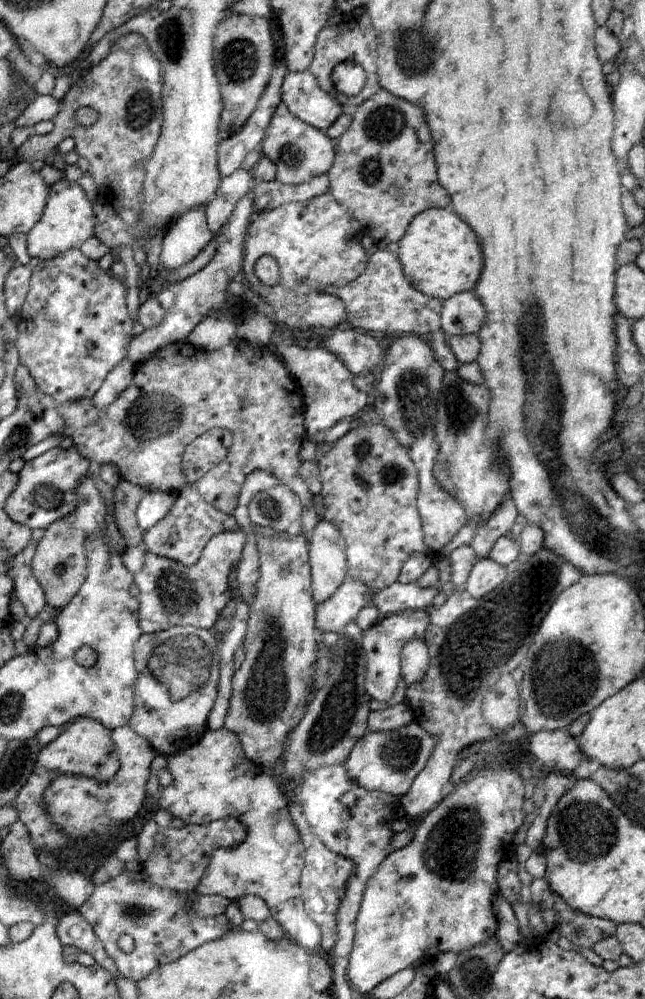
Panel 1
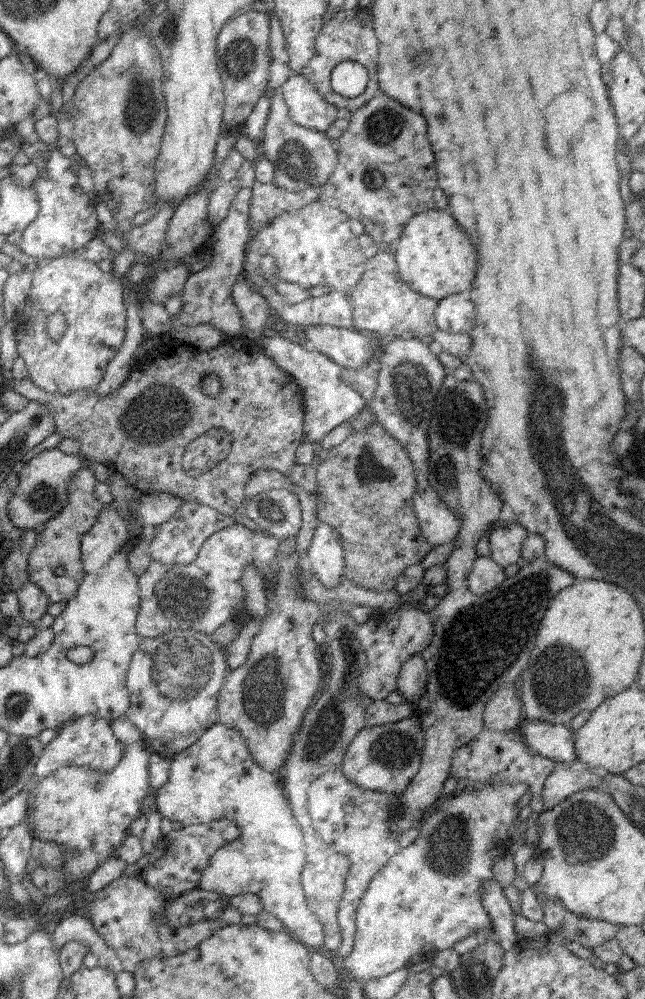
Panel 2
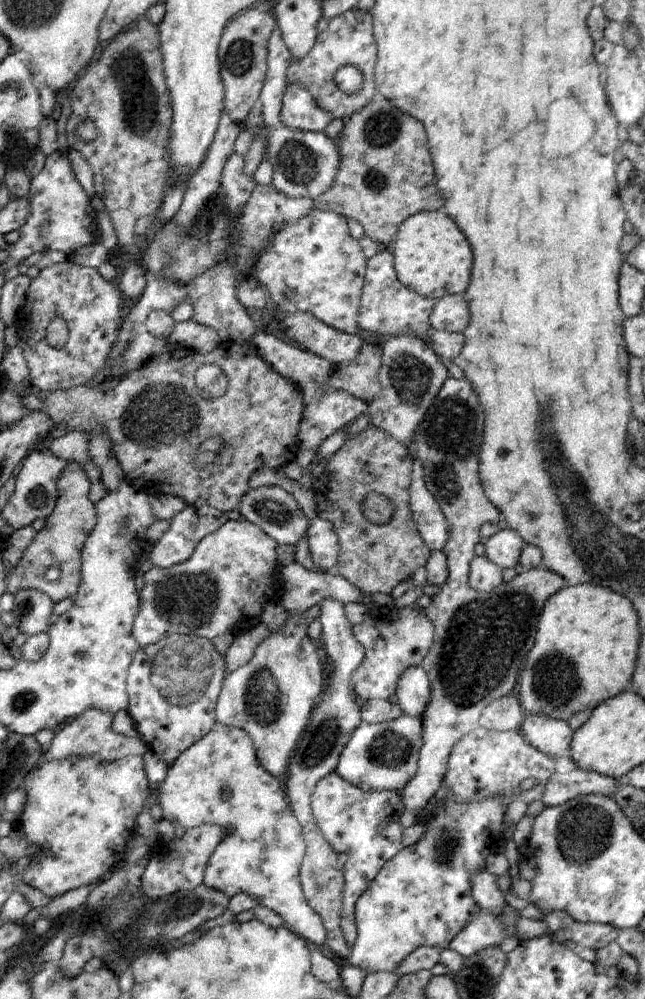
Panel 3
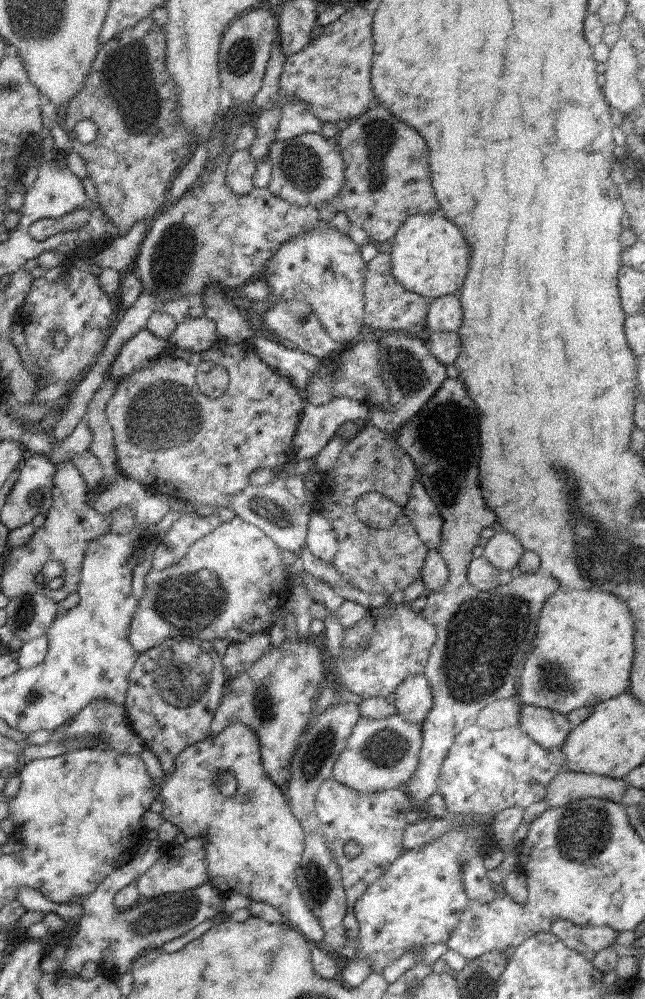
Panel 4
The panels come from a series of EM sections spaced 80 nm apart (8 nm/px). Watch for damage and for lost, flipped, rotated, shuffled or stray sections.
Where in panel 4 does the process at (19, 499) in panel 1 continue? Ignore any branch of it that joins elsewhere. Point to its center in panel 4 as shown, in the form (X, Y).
(33, 494)

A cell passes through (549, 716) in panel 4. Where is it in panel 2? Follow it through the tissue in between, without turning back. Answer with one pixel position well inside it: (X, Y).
(556, 743)

